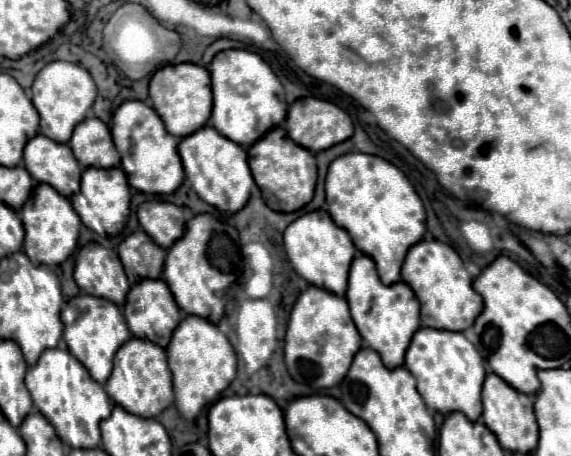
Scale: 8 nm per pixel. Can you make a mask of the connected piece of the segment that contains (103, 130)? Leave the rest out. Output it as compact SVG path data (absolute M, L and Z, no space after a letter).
M96 117L84 119L74 129L70 147L74 151L74 157L84 169L86 167L110 169L120 165L120 157L118 157L118 151L114 149L108 125Z

